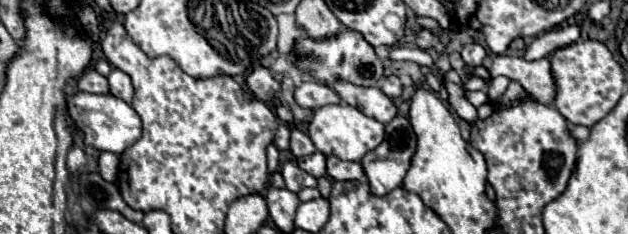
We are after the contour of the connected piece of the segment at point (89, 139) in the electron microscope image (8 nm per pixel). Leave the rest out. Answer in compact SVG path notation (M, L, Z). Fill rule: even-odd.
M75 93L65 97L67 117L71 119L73 127L83 135L85 145L95 147L99 151L111 151L121 155L127 147L139 141L141 137L141 119L139 115L121 99L113 95L95 95L95 93Z

